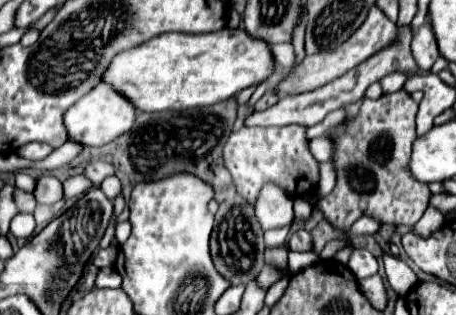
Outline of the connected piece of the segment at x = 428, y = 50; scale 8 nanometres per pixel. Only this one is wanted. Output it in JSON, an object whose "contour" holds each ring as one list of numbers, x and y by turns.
{"contour":[[425,21,417,29,417,33,415,33,413,41,411,41,411,51,413,51,413,57,415,57,415,61,417,61,417,65,421,69,431,69,431,65,439,57,437,39,435,39,435,33,433,33,429,21]]}

